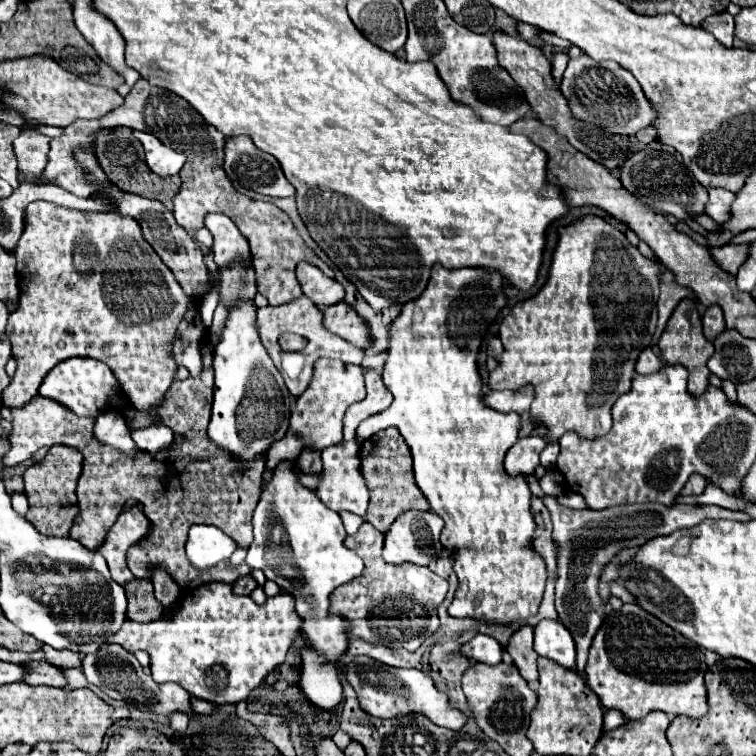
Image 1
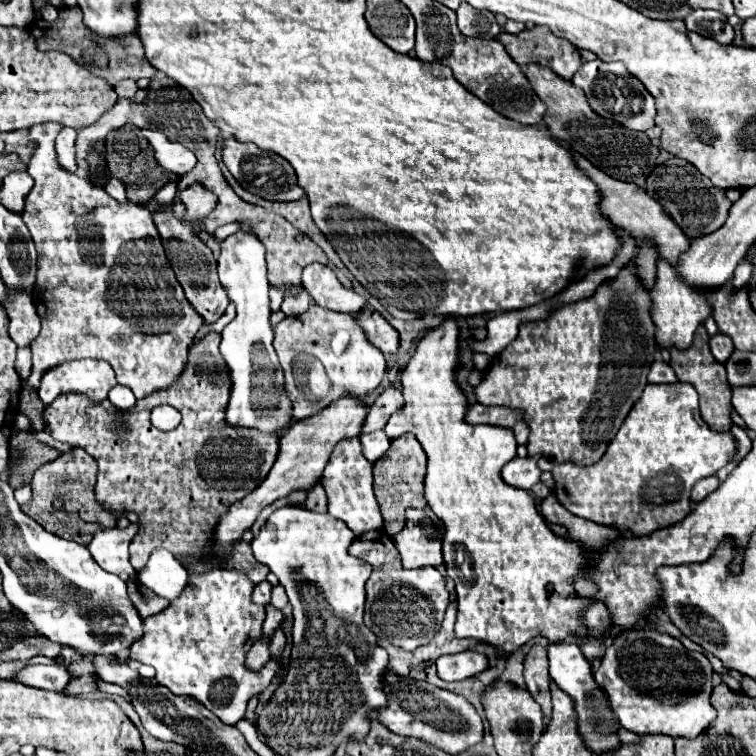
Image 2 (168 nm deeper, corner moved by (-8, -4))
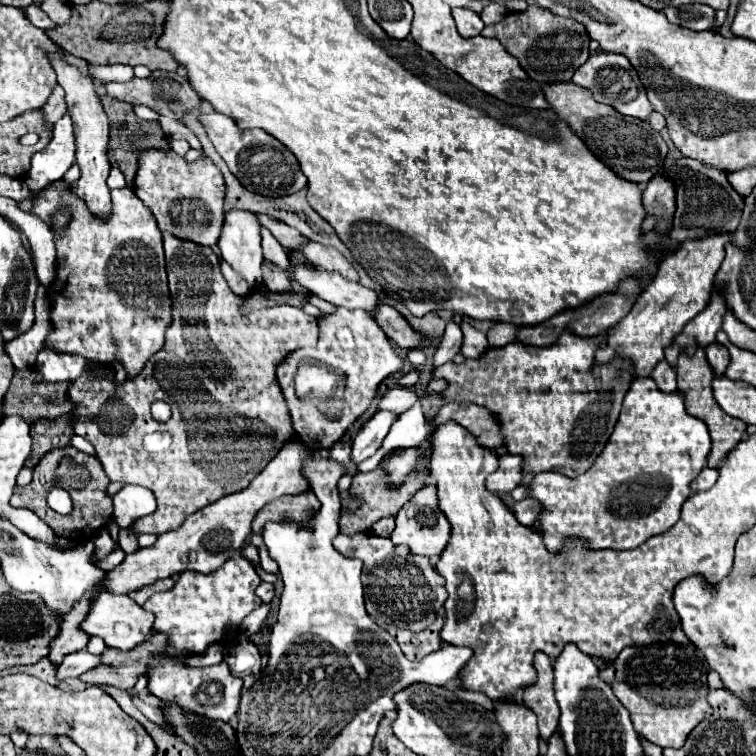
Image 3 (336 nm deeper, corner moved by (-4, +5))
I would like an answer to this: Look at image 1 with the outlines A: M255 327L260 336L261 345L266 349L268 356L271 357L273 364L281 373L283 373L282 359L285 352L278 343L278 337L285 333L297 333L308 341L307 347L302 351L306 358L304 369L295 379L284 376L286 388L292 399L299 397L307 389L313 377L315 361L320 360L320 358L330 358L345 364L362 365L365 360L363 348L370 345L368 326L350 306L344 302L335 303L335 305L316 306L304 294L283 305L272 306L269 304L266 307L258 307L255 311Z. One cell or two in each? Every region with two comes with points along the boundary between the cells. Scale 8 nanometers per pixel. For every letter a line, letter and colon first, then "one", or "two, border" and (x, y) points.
A: two, border (319, 306), (323, 326), (328, 331), (343, 338), (349, 344), (362, 350)

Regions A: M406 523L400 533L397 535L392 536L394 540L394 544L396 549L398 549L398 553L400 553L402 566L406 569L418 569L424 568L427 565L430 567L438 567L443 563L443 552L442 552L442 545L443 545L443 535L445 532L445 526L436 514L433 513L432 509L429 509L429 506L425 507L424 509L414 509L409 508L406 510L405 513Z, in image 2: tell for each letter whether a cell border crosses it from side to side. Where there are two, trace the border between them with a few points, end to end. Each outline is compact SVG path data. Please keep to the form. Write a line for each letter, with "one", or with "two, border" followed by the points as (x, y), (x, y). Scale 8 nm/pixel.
A: one

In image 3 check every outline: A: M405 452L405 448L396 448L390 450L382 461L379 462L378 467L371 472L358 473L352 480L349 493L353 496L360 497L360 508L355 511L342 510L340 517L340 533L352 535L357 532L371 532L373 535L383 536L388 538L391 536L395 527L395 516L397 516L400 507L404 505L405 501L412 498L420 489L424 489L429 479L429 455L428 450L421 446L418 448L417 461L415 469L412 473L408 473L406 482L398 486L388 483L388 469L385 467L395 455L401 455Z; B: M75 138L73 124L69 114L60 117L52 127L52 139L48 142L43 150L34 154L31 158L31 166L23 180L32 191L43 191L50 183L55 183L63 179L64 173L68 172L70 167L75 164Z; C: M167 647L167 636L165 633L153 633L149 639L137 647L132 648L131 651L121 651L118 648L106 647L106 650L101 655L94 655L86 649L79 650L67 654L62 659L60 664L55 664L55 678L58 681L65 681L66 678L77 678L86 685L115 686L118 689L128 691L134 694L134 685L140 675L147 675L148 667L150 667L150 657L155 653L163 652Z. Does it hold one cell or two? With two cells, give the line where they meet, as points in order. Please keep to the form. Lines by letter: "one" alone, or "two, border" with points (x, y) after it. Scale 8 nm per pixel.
A: two, border (394, 517), (380, 517), (370, 525), (370, 531)
B: one
C: two, border (101, 655), (99, 664), (85, 671), (79, 677)

